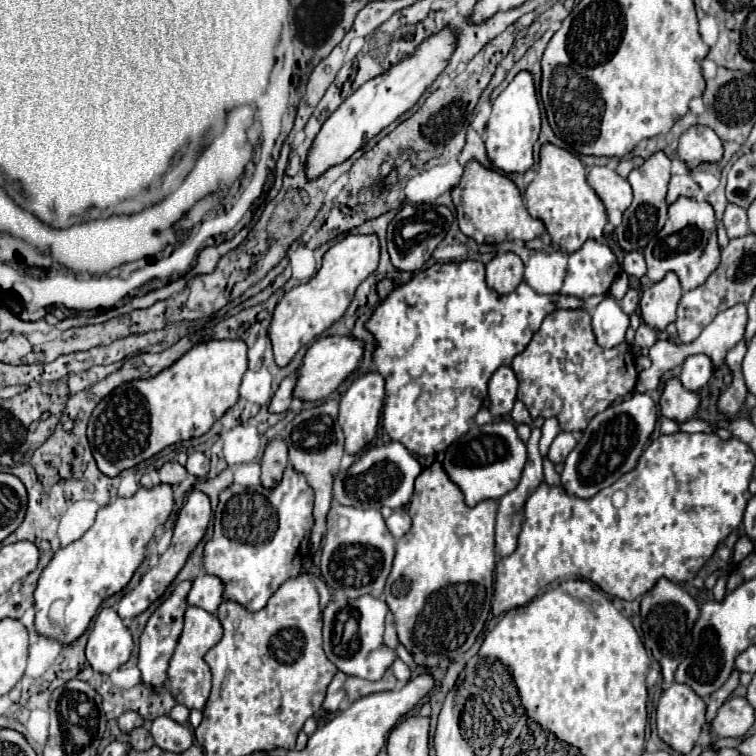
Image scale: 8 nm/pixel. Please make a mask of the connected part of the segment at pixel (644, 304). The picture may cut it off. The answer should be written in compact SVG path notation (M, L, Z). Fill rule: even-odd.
M669 272L661 282L645 288L639 302L641 320L657 330L665 330L667 324L675 320L677 300L683 296L681 284L675 272Z

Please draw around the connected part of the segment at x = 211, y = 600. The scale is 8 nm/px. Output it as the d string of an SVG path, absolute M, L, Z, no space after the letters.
M211 574L199 576L197 580L193 580L193 588L189 592L187 602L207 612L215 612L223 602L223 580Z

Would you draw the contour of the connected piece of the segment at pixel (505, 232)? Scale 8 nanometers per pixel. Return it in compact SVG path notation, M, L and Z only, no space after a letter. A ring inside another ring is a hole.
M471 160L465 166L461 184L451 192L453 204L457 208L459 228L465 236L473 238L477 244L501 244L505 240L535 240L545 232L545 224L529 216L519 188L501 172L485 168Z

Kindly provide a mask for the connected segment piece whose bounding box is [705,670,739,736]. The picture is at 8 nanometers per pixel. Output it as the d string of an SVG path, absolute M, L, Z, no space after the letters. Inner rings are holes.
M735 670L733 672L733 676L717 690L717 692L713 692L713 696L711 696L711 700L709 700L709 706L707 706L707 724L705 724L705 732L709 732L711 736L713 736L713 730L711 730L711 720L715 718L715 714L717 714L717 710L723 706L723 702L731 696L731 692L735 690L739 686L739 672Z

